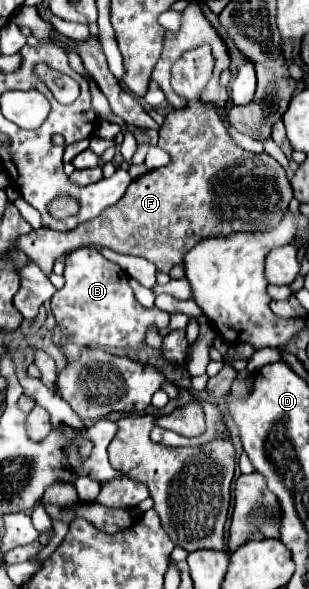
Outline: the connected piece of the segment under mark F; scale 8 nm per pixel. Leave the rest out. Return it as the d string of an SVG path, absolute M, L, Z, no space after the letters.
M208 46L194 48L186 52L174 66L172 66L172 88L176 94L184 96L188 100L188 108L174 110L166 116L162 128L160 128L160 142L158 146L170 154L170 164L162 166L158 170L146 172L144 176L136 178L128 192L124 194L124 200L120 204L114 204L112 208L106 208L96 220L80 224L80 228L72 232L56 232L50 228L32 230L28 236L20 236L16 246L34 260L44 274L52 272L52 266L56 258L80 248L80 246L106 246L120 254L136 254L140 258L150 260L158 272L170 272L172 266L182 264L186 252L190 252L200 240L210 236L226 236L230 232L240 230L262 230L262 228L274 228L286 214L288 204L292 200L292 186L284 172L284 168L268 154L254 154L248 152L232 142L232 138L226 134L226 126L214 106L202 104L198 100L202 88L208 84L212 76L214 58L210 54Z

